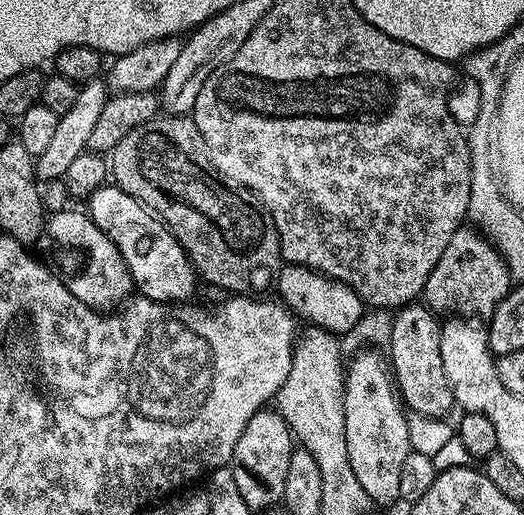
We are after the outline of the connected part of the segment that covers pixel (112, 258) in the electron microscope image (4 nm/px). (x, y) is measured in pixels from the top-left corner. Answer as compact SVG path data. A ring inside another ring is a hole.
M67 210L53 213L48 220L48 236L51 236L51 241L55 245L60 242L72 242L80 251L90 248L92 253L91 267L97 275L105 279L107 286L103 288L98 280L88 282L90 280L89 275L83 272L77 273L78 276L73 279L70 278L68 287L72 290L72 294L76 294L76 298L80 298L80 302L84 302L84 306L101 309L103 307L102 303L114 304L117 300L122 299L122 301L125 301L131 295L129 292L132 292L134 288L134 280L130 276L130 271L120 254L120 250L116 250L113 242L94 224L93 218L85 211L73 212L73 210ZM109 284L115 285L112 288Z

